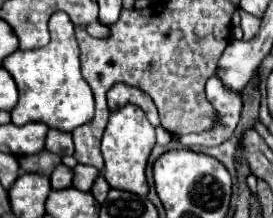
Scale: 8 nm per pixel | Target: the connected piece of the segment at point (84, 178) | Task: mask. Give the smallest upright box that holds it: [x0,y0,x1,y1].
[72,164,98,192]

